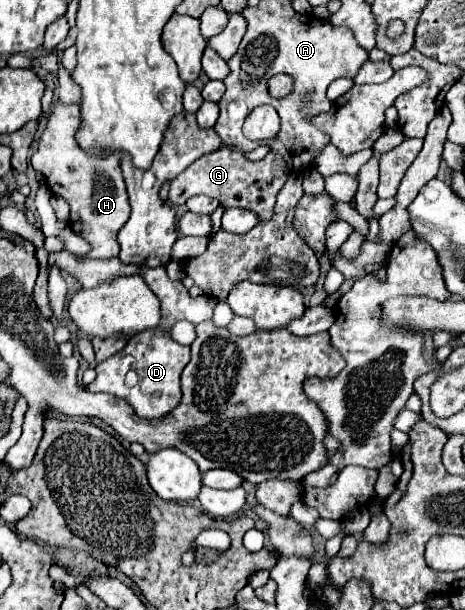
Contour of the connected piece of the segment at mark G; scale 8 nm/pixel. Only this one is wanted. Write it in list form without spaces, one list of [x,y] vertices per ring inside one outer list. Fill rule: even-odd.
[[[222,146],[214,150],[212,154],[198,158],[192,166],[188,166],[170,182],[168,202],[174,206],[180,206],[180,204],[186,204],[186,200],[196,194],[206,194],[206,196],[216,198],[226,208],[236,206],[236,208],[256,210],[260,220],[268,220],[272,216],[276,194],[280,192],[280,186],[284,186],[288,176],[290,176],[290,170],[284,158],[280,158],[280,154],[268,152],[260,162],[250,162],[244,158],[240,150]]]

